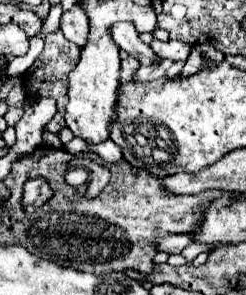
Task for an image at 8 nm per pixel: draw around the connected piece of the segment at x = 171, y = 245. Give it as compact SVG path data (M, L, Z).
M177 234L177 236L167 236L165 240L157 240L157 248L159 248L159 250L165 250L165 252L169 252L169 254L181 254L181 250L187 248L193 240L195 240L193 234L191 234L191 236L181 236L181 234Z

